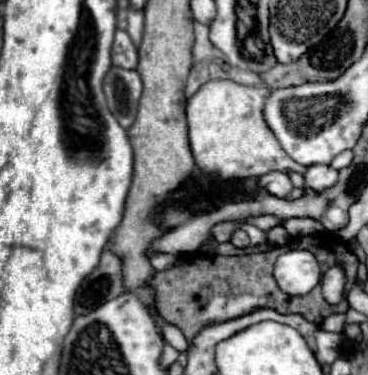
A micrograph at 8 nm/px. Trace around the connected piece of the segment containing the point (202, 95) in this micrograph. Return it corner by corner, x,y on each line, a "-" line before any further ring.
208,81
188,99
186,117
190,149
196,165
204,169
204,173
220,181
260,177
270,171
304,175
306,169
284,153
262,117
262,105
268,93
270,89
266,87
248,87
234,81

